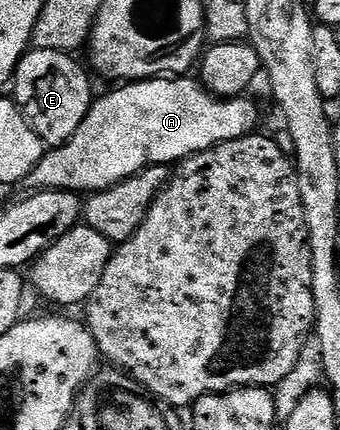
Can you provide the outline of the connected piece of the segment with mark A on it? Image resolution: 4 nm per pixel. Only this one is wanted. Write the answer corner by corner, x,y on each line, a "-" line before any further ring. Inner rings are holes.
165,76
163,78
145,78
143,82
129,82
127,84
117,85
117,90
112,90
109,94
104,94
93,101
88,114
82,120
82,124
78,124
78,132
74,132
74,136
70,136
70,140
66,140
62,145
49,149
45,153
43,160
30,172
30,176
26,180
26,186
29,191
37,190
71,190
73,192
99,192
101,190
109,190
112,186
116,186
122,180
126,180
130,176
134,176
138,172
148,169
149,166
168,166
169,164
179,164
184,159
189,158
192,154
201,154
204,150
214,148
223,142
230,140
238,140
242,136
253,133
257,129
256,126
260,122
260,110
251,102
251,97
241,96
239,98
217,98
216,95
204,87
204,83
192,76

